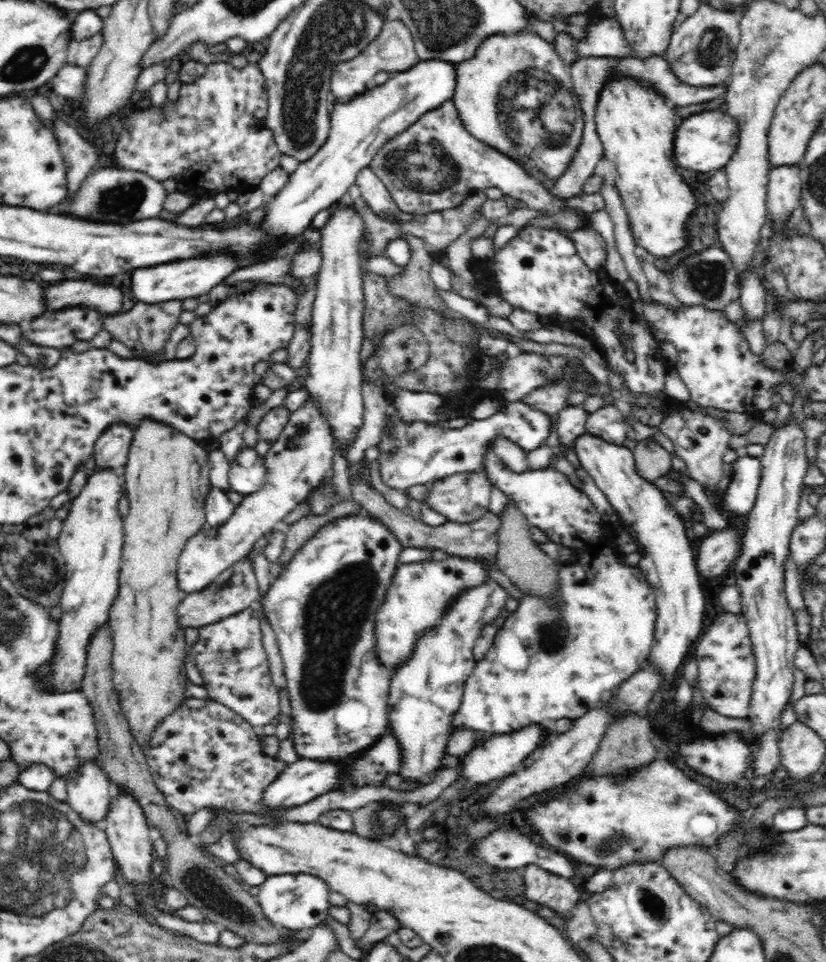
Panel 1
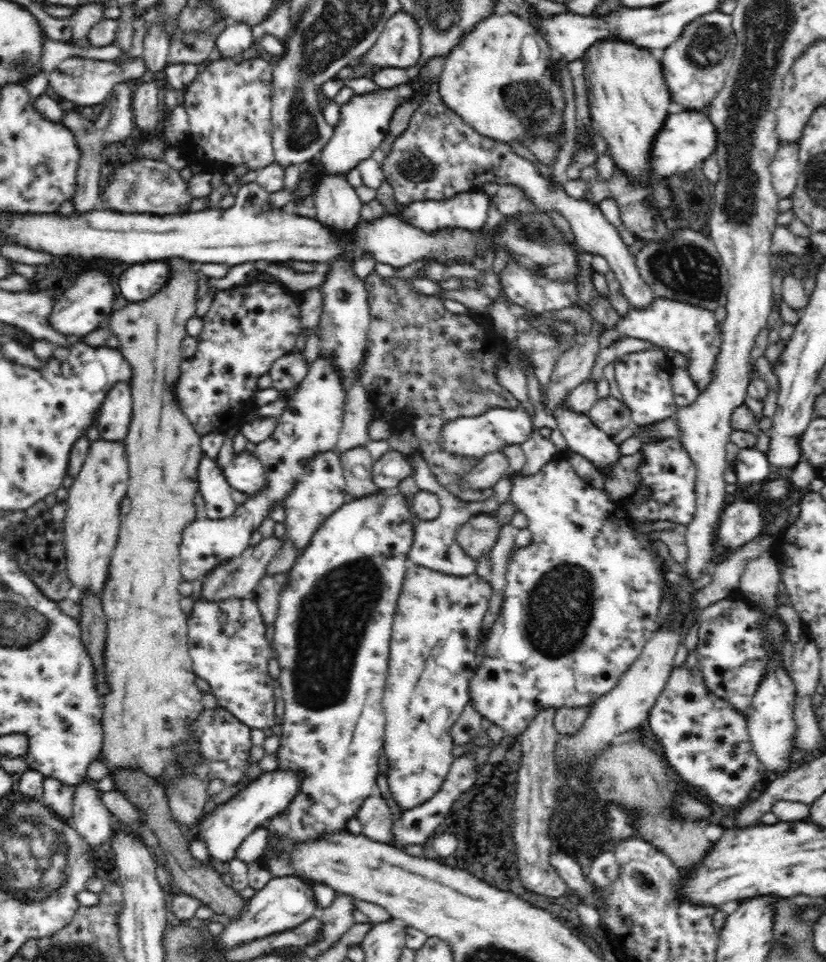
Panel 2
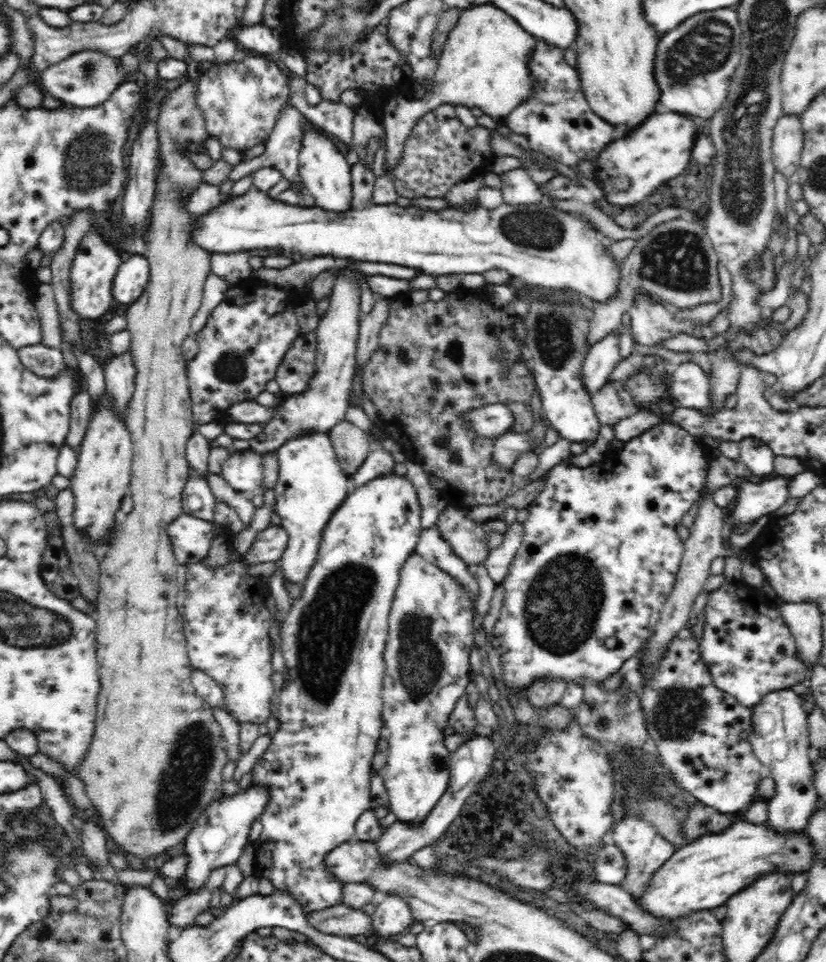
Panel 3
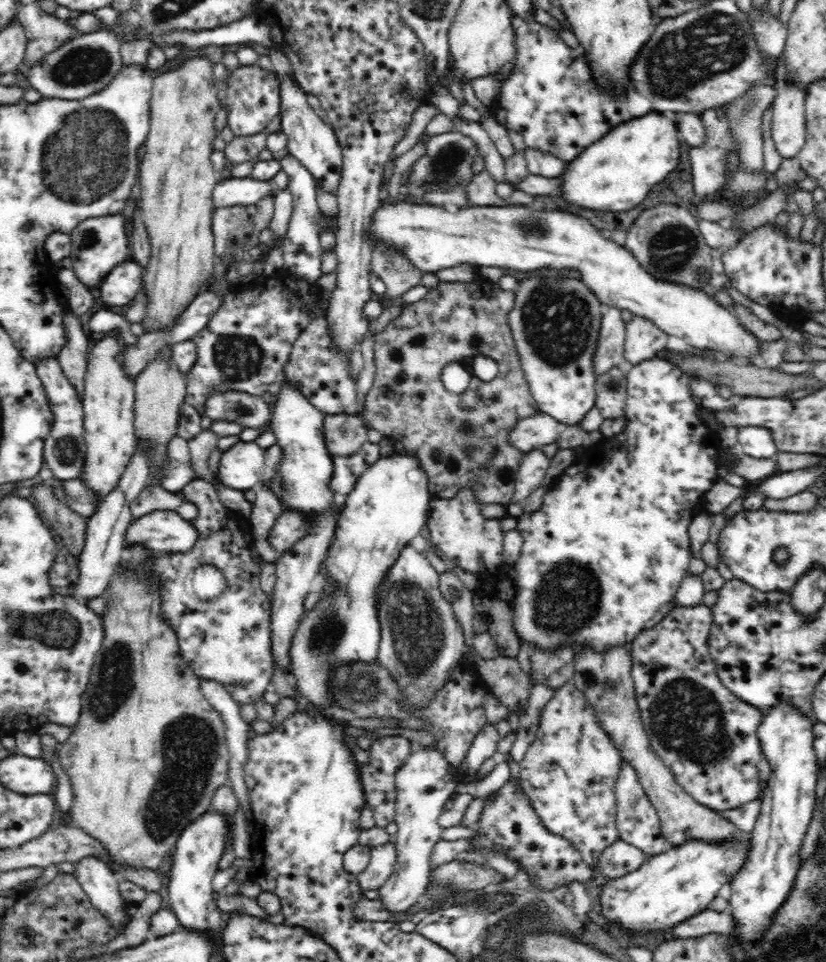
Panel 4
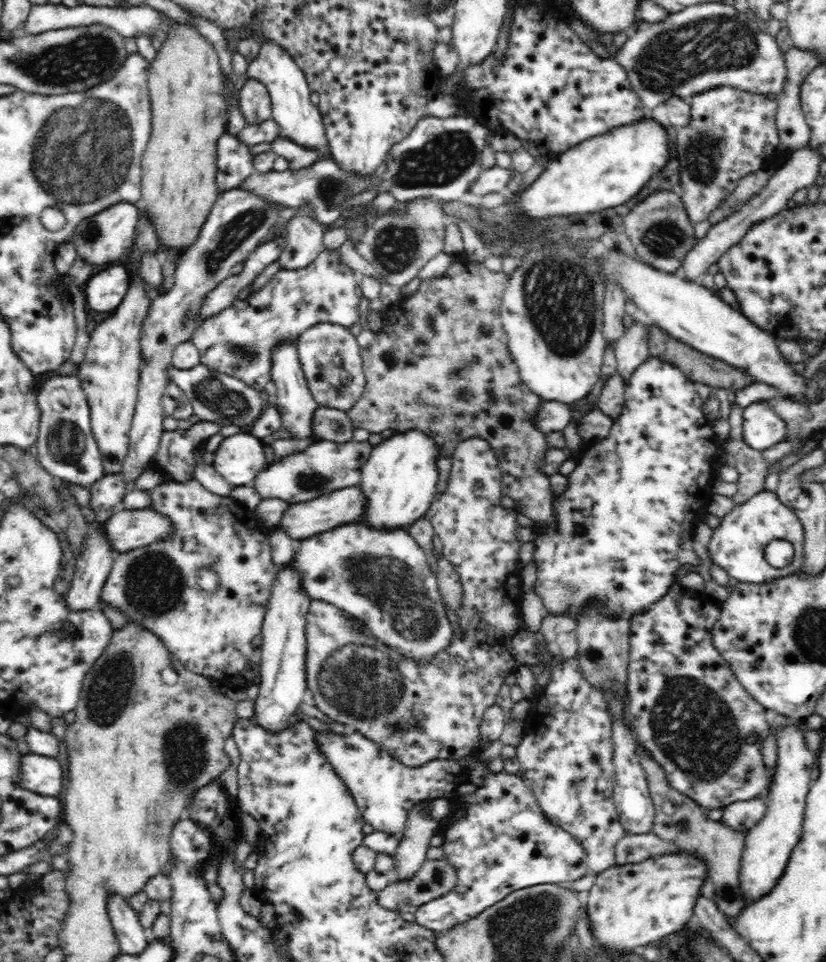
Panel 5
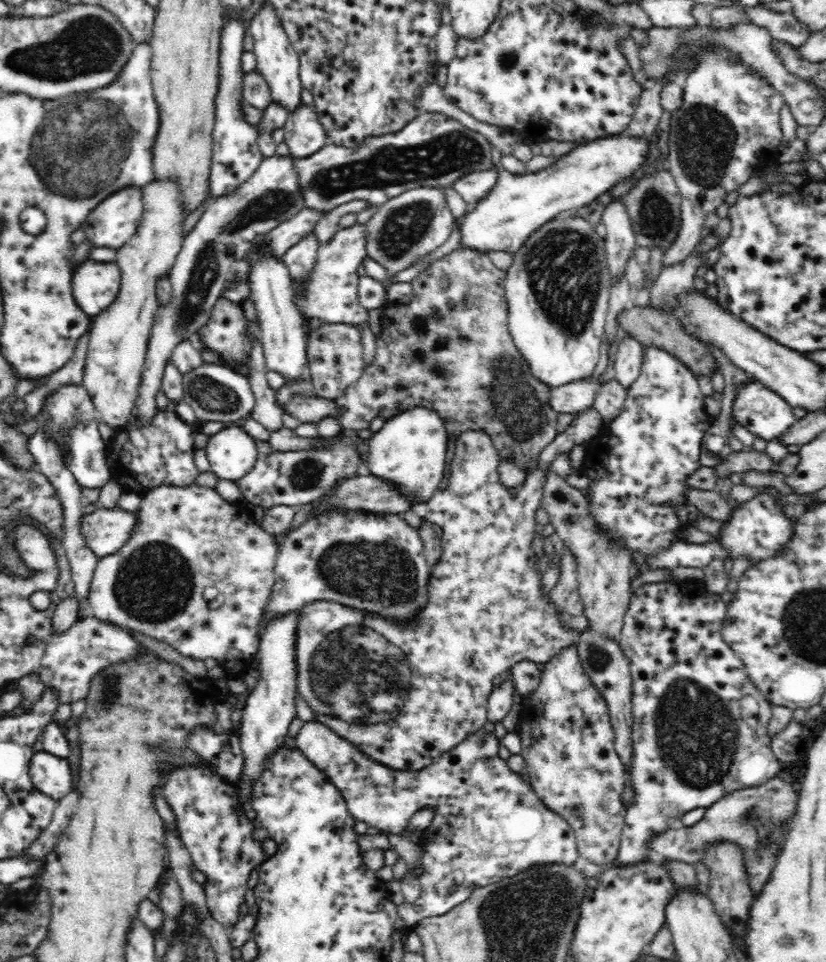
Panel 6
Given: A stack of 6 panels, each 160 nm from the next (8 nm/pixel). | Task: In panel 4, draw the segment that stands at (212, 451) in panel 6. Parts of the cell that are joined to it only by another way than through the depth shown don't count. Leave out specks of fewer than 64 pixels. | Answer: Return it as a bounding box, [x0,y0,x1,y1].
[218,440,264,491]

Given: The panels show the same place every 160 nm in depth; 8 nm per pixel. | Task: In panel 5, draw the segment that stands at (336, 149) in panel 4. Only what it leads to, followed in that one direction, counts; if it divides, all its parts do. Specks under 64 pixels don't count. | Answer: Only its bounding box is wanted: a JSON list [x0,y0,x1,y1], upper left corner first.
[245,38,331,158]

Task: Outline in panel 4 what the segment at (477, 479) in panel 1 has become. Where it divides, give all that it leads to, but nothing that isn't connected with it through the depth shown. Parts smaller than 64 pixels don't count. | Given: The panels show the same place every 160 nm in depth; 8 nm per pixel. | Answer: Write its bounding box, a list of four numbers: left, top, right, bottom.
[509,411,560,453]

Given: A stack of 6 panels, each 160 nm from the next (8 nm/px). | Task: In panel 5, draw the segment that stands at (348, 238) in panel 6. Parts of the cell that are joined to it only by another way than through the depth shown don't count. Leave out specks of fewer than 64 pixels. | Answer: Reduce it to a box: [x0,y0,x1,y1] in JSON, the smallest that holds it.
[191,248,361,391]

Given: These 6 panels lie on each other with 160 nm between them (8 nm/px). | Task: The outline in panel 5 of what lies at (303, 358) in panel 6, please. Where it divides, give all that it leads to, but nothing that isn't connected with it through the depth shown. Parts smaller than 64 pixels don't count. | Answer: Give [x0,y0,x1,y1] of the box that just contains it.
[271,342,319,439]

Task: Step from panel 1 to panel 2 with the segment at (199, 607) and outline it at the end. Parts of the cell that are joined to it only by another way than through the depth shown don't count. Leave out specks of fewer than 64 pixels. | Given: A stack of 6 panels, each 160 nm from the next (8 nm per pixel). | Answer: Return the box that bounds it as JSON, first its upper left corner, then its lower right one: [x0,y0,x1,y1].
[200,536,284,601]

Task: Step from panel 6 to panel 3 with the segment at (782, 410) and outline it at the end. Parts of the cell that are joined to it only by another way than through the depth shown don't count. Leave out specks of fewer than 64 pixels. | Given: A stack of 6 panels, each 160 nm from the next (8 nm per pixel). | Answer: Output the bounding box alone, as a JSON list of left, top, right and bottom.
[740,438,773,478]

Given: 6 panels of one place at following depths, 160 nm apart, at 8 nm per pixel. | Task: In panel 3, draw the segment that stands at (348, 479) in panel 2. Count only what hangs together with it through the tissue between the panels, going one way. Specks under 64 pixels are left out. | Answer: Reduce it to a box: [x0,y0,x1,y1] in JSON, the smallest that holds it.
[328,419,373,476]

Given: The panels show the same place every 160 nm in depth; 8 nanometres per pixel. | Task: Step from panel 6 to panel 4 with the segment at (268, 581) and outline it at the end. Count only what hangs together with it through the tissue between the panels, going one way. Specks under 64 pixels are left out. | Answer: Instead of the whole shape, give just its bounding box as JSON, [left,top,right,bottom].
[145,478,274,705]

